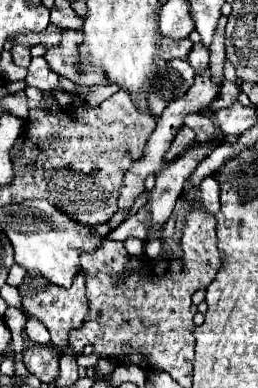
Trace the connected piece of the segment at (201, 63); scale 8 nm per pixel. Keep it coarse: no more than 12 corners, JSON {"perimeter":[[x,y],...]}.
{"perimeter":[[194,44],[188,62],[196,72],[208,68],[208,50]]}

